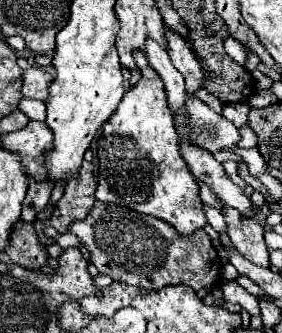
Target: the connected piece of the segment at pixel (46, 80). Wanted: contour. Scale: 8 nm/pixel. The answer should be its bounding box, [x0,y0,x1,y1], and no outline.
[21,66,53,100]

